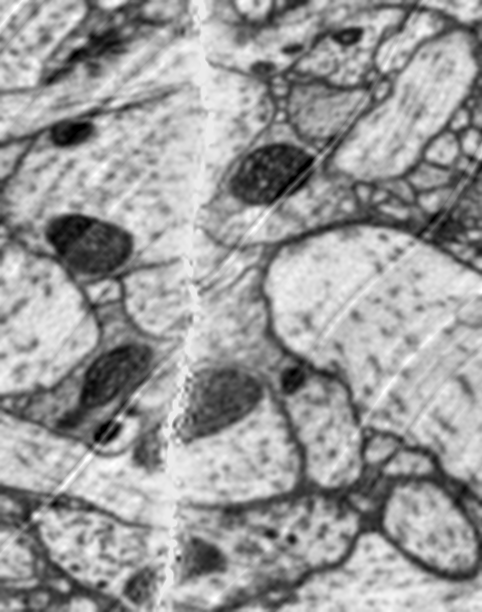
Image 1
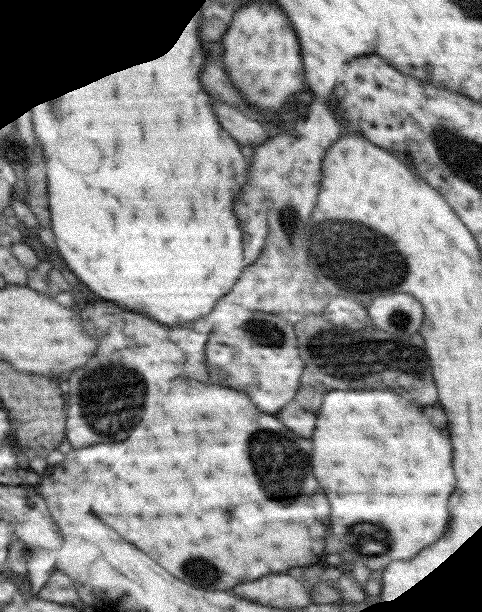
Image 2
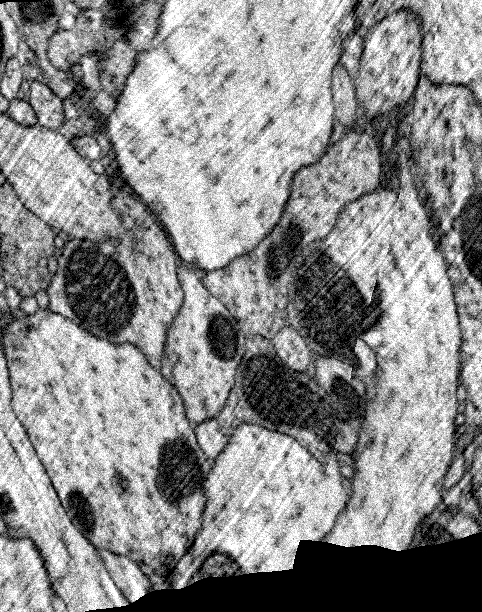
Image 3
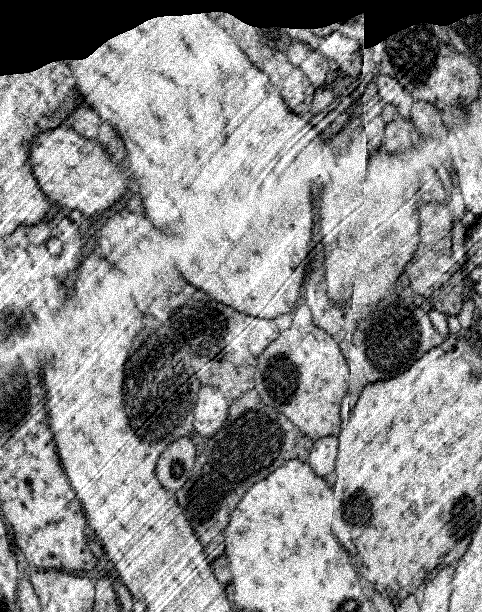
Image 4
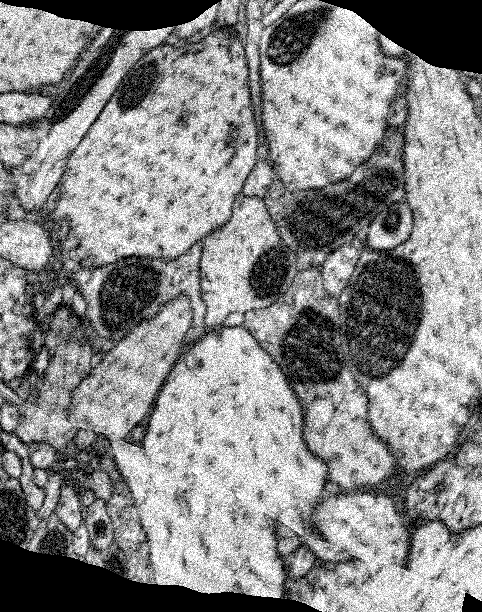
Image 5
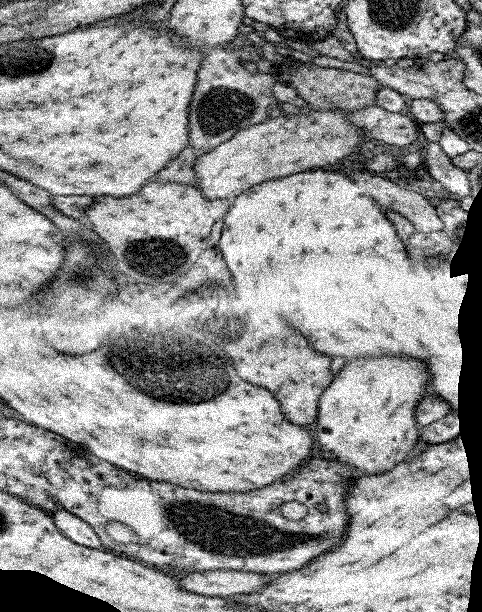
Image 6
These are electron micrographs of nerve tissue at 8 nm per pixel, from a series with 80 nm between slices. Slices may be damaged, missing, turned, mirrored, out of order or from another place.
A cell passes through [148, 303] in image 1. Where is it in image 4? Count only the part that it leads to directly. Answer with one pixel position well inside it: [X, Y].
[305, 374]

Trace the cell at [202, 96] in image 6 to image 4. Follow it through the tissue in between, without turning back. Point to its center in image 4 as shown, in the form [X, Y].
[395, 333]

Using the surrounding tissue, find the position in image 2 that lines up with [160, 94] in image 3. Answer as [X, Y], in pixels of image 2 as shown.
[79, 206]

